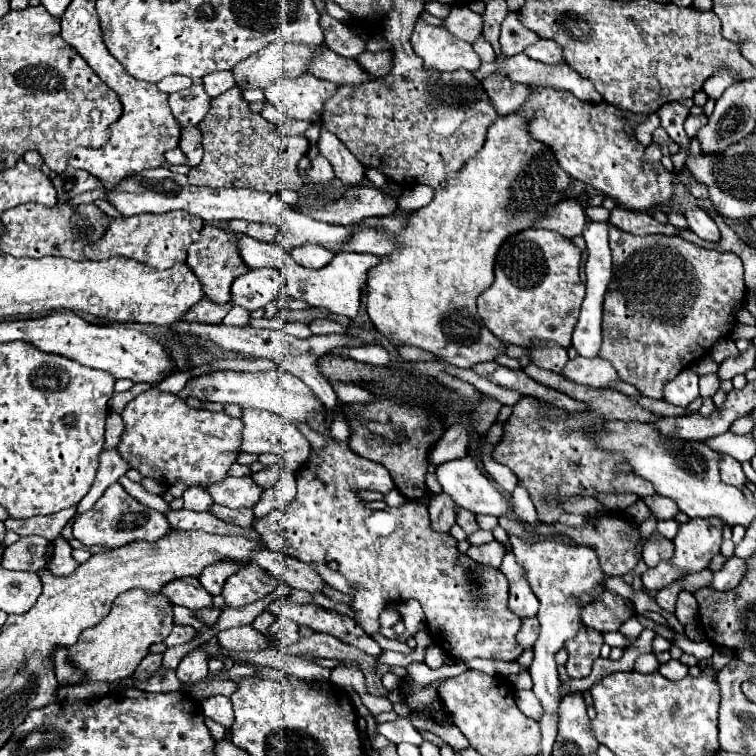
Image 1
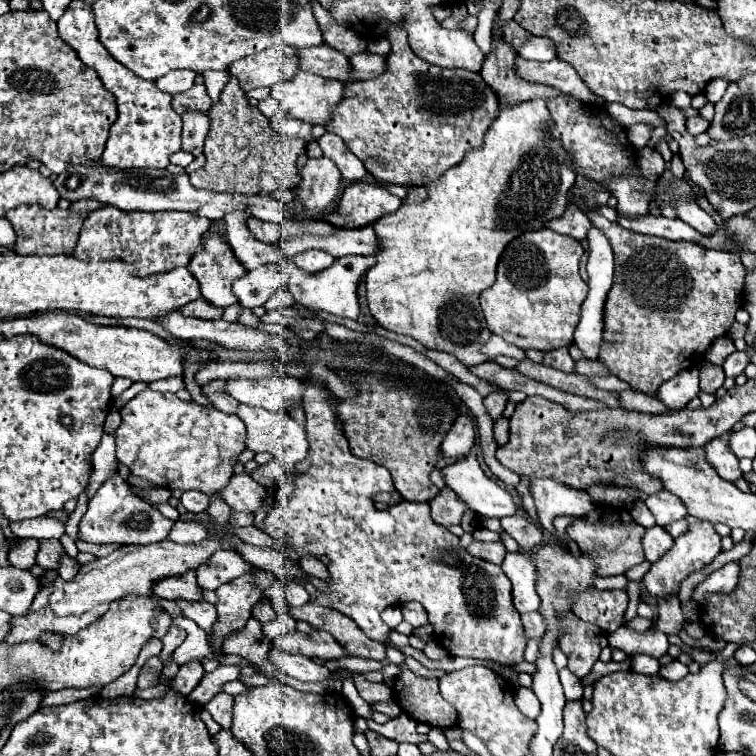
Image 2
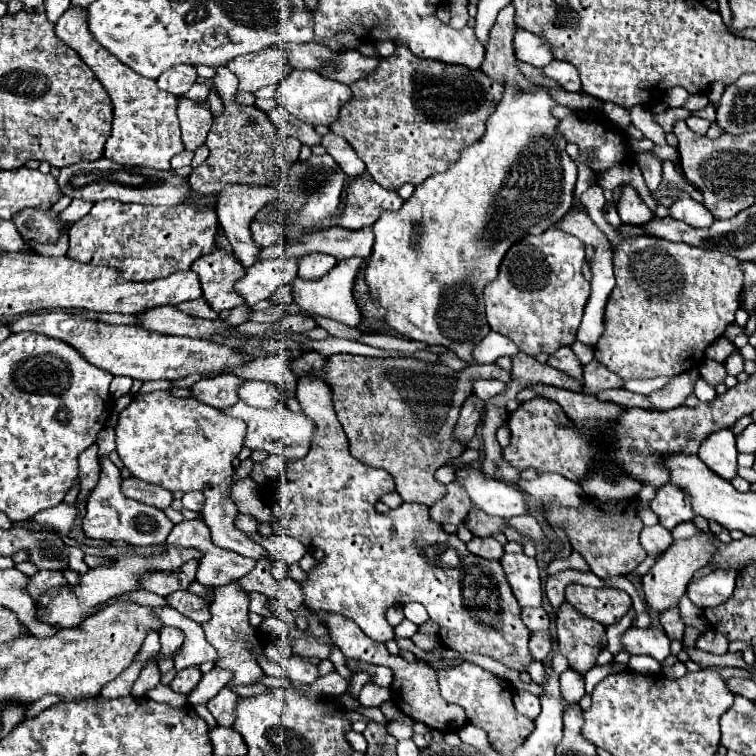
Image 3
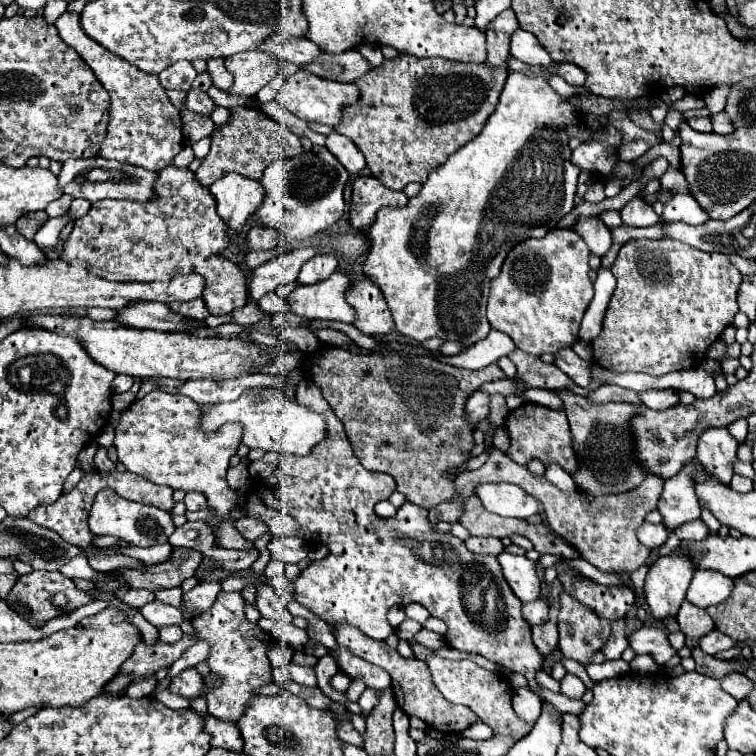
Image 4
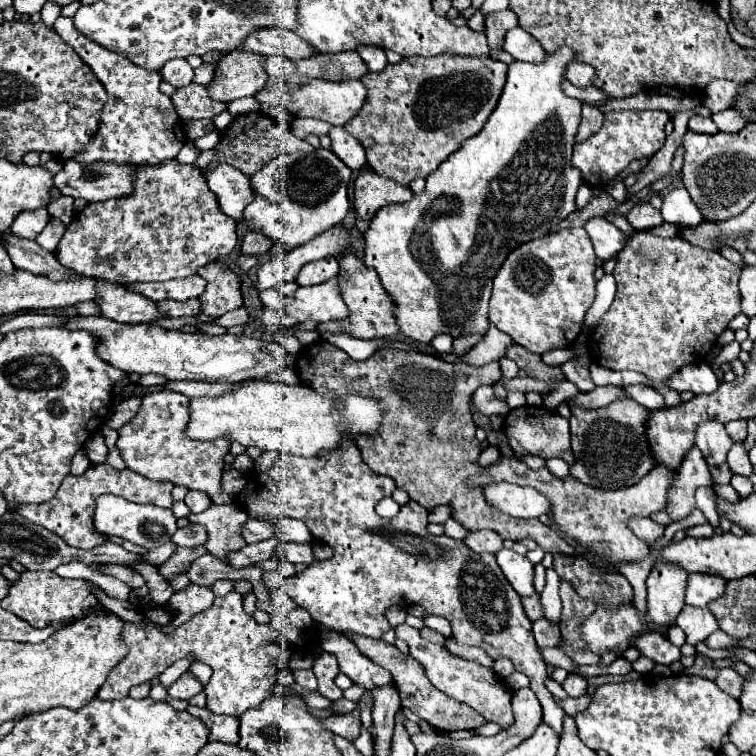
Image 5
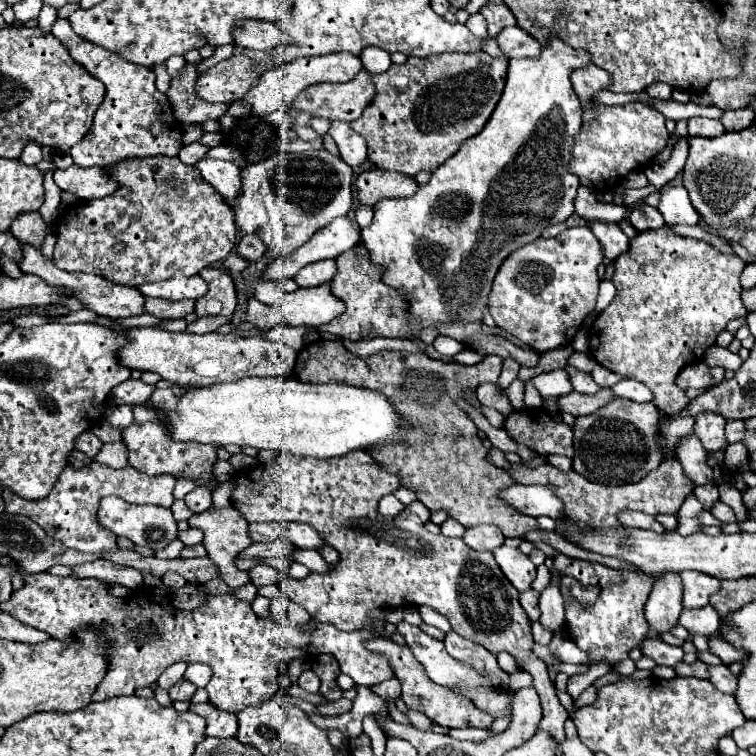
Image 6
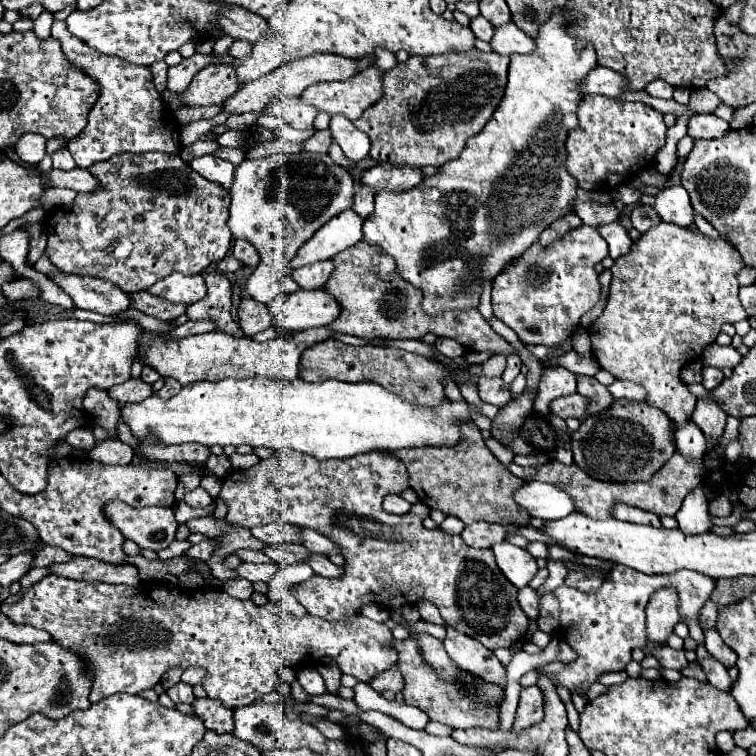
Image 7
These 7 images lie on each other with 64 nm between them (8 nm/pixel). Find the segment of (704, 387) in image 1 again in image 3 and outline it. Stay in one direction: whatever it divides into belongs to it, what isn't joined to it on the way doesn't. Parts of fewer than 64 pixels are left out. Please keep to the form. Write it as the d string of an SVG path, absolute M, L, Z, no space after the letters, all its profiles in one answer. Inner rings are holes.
M706 359L699 369L699 375L702 376L706 382L716 387L721 382L724 382L727 373L723 364Z

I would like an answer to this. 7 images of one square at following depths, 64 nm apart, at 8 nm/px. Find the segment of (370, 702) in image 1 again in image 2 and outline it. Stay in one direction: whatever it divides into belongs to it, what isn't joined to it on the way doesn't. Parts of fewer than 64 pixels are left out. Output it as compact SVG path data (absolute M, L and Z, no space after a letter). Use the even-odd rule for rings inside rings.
M392 699L386 702L379 702L378 704L372 704L371 708L378 712L387 714L391 718L396 718L401 714L400 707Z

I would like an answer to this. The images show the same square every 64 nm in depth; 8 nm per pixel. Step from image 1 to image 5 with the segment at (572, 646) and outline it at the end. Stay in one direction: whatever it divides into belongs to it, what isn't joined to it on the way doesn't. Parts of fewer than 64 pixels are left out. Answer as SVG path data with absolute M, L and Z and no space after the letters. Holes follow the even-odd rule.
M568 580L560 582L560 598L562 598L562 622L560 622L560 632L562 638L572 644L574 648L582 650L584 642L580 640L580 622L594 612L596 608L596 600L590 598L582 598L576 596L576 590L572 588L572 584L568 584Z

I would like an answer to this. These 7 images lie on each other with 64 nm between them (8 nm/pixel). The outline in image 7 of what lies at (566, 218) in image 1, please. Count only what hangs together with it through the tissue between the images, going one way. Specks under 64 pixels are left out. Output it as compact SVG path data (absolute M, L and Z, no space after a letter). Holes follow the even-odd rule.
M612 222L612 224L602 224L598 228L598 232L604 236L604 240L608 242L608 248L610 248L610 256L612 260L624 256L630 252L632 248L632 240L628 236L628 232L624 230L624 226L620 226L618 222Z

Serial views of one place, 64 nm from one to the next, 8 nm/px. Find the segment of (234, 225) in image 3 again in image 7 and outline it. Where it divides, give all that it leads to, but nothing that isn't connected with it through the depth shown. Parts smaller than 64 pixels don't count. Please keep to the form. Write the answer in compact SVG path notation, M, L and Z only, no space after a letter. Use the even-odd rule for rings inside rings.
M198 156L190 160L190 168L202 174L208 180L214 180L222 184L224 188L232 186L232 176L234 176L234 164L226 162L216 156Z

